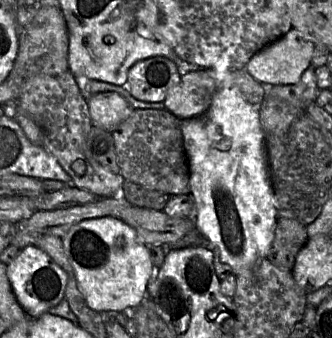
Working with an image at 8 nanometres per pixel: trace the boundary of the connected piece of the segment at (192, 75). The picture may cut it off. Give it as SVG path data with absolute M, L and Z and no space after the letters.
M198 69L182 75L181 82L166 95L165 108L180 120L199 117L209 108L218 90L213 69Z

